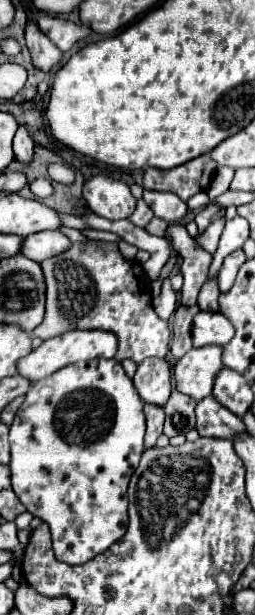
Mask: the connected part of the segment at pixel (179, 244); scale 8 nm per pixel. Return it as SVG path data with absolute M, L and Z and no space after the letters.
M173 223L167 227L165 237L171 241L173 249L181 257L181 273L183 273L183 289L181 289L181 303L183 305L195 305L199 289L207 281L209 265L213 261L213 255L199 249L195 243L195 237L191 237L181 223Z

